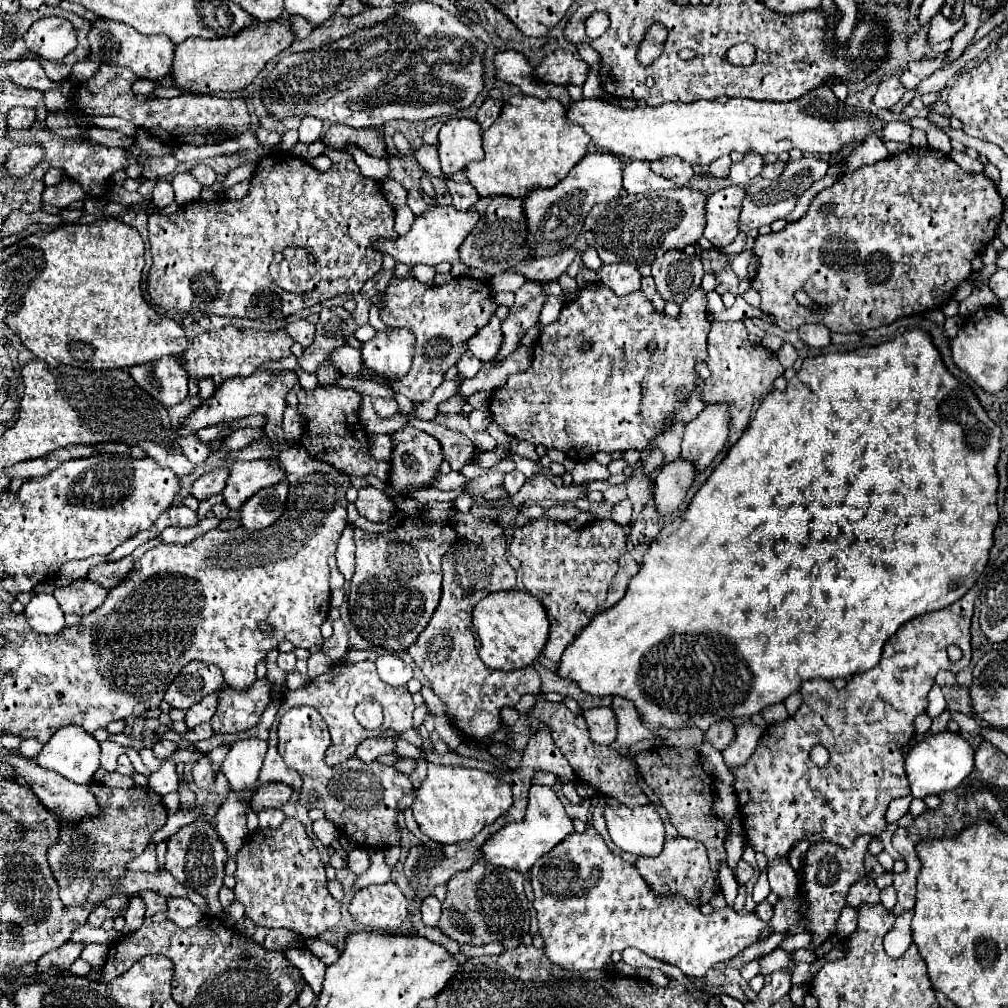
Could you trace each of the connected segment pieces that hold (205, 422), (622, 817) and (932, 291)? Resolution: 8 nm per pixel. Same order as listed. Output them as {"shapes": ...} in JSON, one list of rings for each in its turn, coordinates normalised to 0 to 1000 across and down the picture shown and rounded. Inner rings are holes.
{"shapes":[[[[253,368],[251,372],[247,372],[243,376],[227,376],[205,398],[201,398],[197,406],[193,406],[184,416],[180,430],[186,434],[186,432],[195,430],[201,424],[209,424],[219,418],[231,418],[231,416],[241,416],[245,412],[259,410],[259,412],[267,414],[265,434],[271,439],[283,439],[283,430],[277,424],[279,424],[279,414],[283,408],[283,394],[285,394],[285,388],[291,386],[291,382],[293,382],[291,368]]],[[[600,793],[600,814],[606,834],[626,848],[652,848],[658,842],[660,822],[648,799],[624,803],[612,793]]],[[[906,146],[904,150],[898,150],[894,154],[884,154],[872,162],[858,164],[842,174],[834,174],[834,178],[824,188],[816,188],[805,199],[803,209],[797,217],[793,217],[791,221],[783,221],[773,231],[765,231],[761,235],[753,233],[747,243],[747,251],[753,255],[753,267],[747,275],[747,285],[755,293],[755,307],[759,311],[767,313],[769,322],[775,324],[777,328],[793,326],[797,320],[814,320],[828,330],[856,330],[862,326],[882,322],[892,314],[900,314],[900,313],[916,311],[916,309],[924,309],[924,307],[936,307],[945,297],[949,285],[963,275],[963,271],[965,271],[963,259],[969,253],[973,253],[973,249],[979,245],[981,239],[985,239],[985,235],[989,231],[989,223],[993,221],[993,215],[995,215],[995,197],[989,191],[989,184],[979,174],[957,172],[945,158],[941,158],[939,154],[936,154],[924,146]],[[822,201],[828,203],[828,211],[816,209],[816,205]],[[789,289],[799,289],[803,293],[803,297],[813,303],[813,307],[801,307],[801,305],[793,303],[789,297]]]]}

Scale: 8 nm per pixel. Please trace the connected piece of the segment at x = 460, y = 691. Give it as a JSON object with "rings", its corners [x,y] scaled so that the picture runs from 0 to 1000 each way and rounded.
{"rings":[[[451,508],[447,523],[453,529],[449,543],[439,553],[439,590],[428,612],[428,618],[406,642],[408,654],[426,674],[432,689],[441,697],[441,709],[447,719],[459,727],[459,735],[473,739],[495,725],[497,703],[511,701],[521,688],[535,688],[537,674],[529,662],[515,666],[487,666],[473,650],[467,622],[467,606],[477,592],[511,582],[513,568],[505,561],[499,525],[491,517],[475,517],[466,509]]]}

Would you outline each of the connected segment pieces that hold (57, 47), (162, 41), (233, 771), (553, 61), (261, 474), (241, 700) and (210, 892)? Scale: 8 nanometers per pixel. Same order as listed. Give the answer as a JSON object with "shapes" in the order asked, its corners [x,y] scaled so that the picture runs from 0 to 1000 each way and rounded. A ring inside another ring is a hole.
{"shapes":[[[[61,17],[47,19],[47,23],[43,19],[43,25],[35,21],[23,40],[30,51],[54,63],[61,62],[76,46],[73,28]]],[[[94,19],[90,21],[90,29],[86,35],[90,47],[90,59],[98,63],[128,66],[140,78],[162,78],[168,72],[174,45],[166,35],[140,35],[132,27],[116,21]]],[[[253,731],[229,739],[229,745],[223,751],[219,765],[233,787],[245,785],[247,791],[253,787],[255,769],[261,759],[263,745],[265,745],[265,737]]],[[[553,49],[543,55],[535,66],[531,66],[531,76],[551,84],[578,84],[584,74],[584,64],[566,51]]],[[[275,453],[233,457],[229,461],[225,483],[221,487],[223,499],[231,505],[237,505],[257,485],[275,481],[279,475],[283,475],[283,465],[279,463],[279,457]]],[[[261,672],[249,680],[247,686],[233,686],[233,684],[219,684],[217,686],[217,699],[213,709],[209,711],[211,727],[239,727],[253,721],[269,697],[269,684],[271,678]]],[[[191,814],[184,820],[180,820],[170,832],[166,834],[166,850],[164,850],[164,860],[166,864],[184,880],[193,882],[201,890],[205,890],[207,896],[207,906],[209,908],[219,908],[219,896],[215,892],[217,882],[221,880],[221,860],[225,856],[223,840],[209,816],[201,814]]]]}

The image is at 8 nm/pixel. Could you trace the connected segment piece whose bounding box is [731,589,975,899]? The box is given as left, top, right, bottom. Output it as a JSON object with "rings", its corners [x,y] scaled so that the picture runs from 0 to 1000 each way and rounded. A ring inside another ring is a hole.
{"rings":[[[963,584],[949,598],[934,606],[912,610],[902,618],[894,620],[892,626],[884,634],[880,634],[874,648],[874,656],[866,664],[850,668],[838,680],[838,684],[828,684],[824,676],[818,674],[799,676],[795,682],[797,697],[793,705],[777,717],[763,719],[745,753],[733,763],[725,763],[725,767],[729,769],[729,787],[733,789],[733,807],[739,828],[749,844],[757,844],[761,848],[763,878],[773,892],[791,890],[791,868],[787,860],[779,852],[771,852],[771,848],[779,848],[793,832],[820,832],[842,840],[850,828],[860,826],[872,830],[880,822],[880,799],[888,791],[898,791],[904,787],[898,771],[894,741],[902,737],[908,729],[906,713],[918,707],[920,688],[928,676],[928,670],[932,666],[951,668],[963,656],[961,622],[965,610],[965,594],[967,586]],[[941,640],[953,642],[955,652],[951,656],[941,654]],[[807,739],[816,739],[824,747],[824,755],[820,761],[811,761],[803,753],[803,745]]]}

